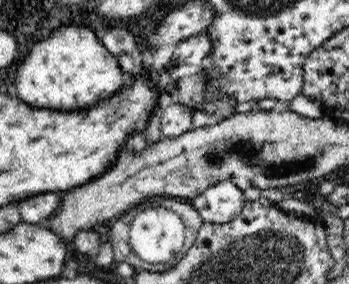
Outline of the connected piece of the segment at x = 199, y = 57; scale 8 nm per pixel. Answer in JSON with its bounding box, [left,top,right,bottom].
[163,35,210,80]

